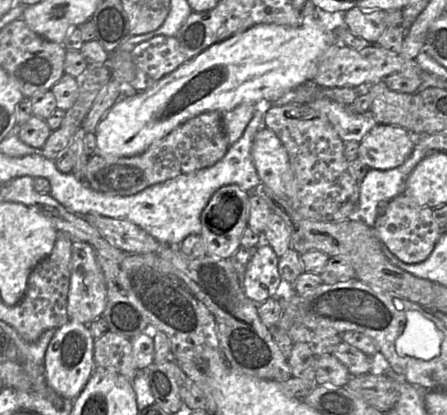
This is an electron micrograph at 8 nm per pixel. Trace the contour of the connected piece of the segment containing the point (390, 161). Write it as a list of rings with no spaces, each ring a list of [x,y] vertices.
[[[377,124],[361,140],[358,158],[370,169],[402,165],[415,147],[415,136],[401,126]]]

